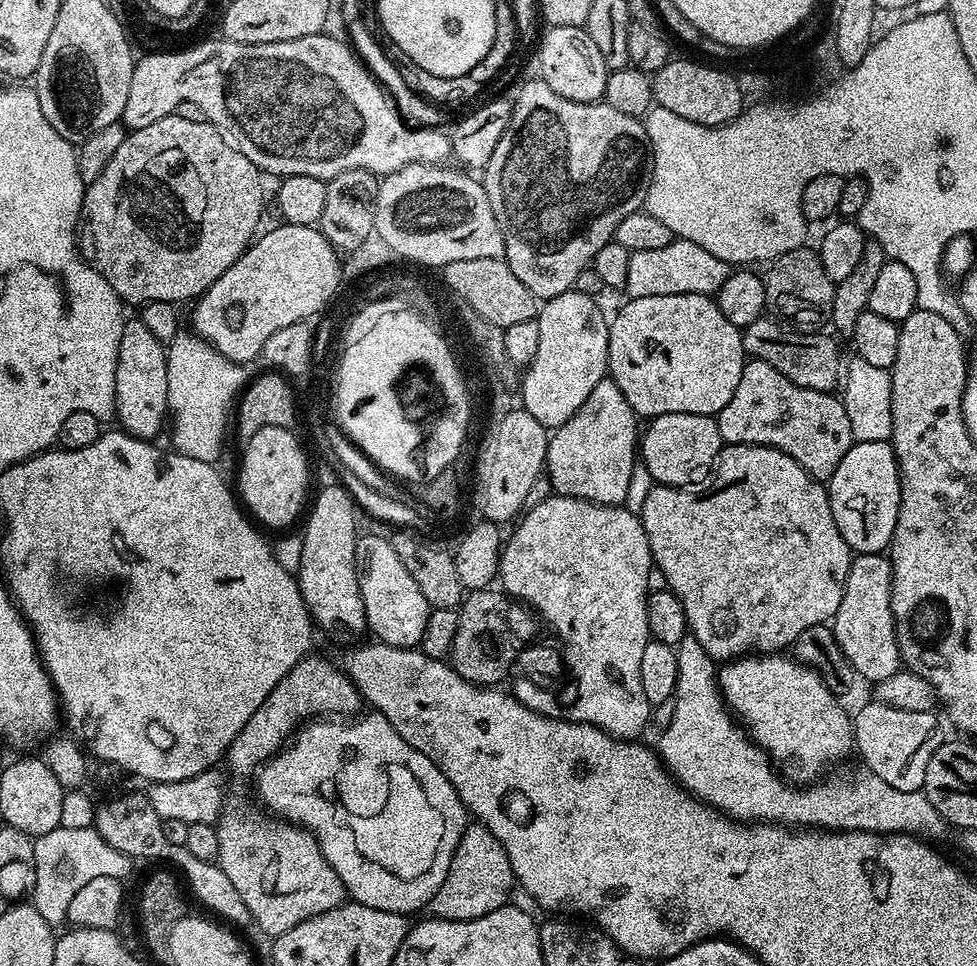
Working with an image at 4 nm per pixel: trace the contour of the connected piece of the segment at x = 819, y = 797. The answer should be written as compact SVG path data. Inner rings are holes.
M691 634L684 636L676 648L676 657L678 682L674 703L671 705L672 717L660 736L658 755L680 787L697 800L740 822L779 822L785 826L823 826L828 830L842 832L881 834L924 834L920 832L940 832L946 828L946 822L938 814L938 810L930 806L930 798L926 798L923 791L894 790L894 786L886 786L882 778L867 770L856 772L853 776L832 776L829 780L806 789L805 792L800 788L787 788L779 780L781 777L774 771L769 757L757 748L751 739L746 738L737 721L726 711L715 669L712 670L714 661L706 654L706 650L702 650L698 638Z

